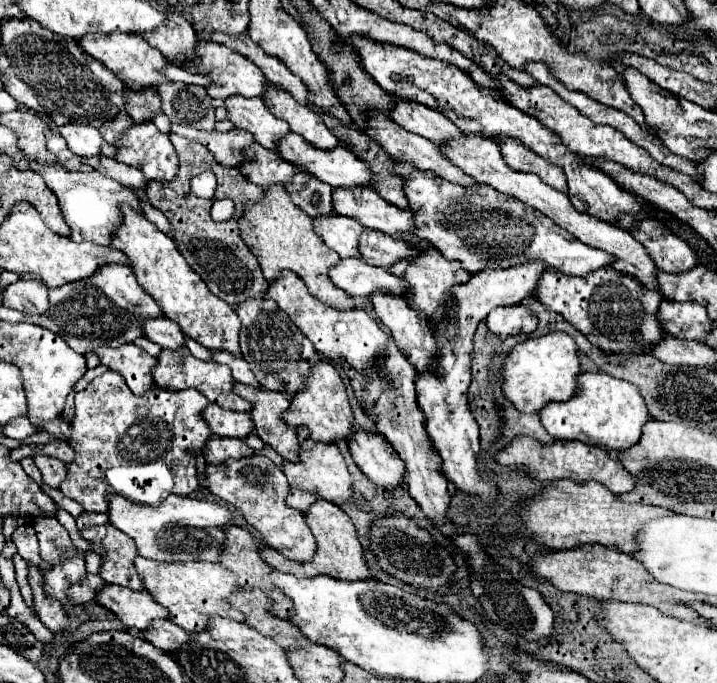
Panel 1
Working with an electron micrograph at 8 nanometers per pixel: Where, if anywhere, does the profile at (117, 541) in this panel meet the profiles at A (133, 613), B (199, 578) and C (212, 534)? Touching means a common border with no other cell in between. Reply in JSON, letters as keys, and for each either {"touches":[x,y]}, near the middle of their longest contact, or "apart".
{"A":{"touches":[124,585]},"B":{"touches":[138,572]},"C":{"touches":[126,535]}}

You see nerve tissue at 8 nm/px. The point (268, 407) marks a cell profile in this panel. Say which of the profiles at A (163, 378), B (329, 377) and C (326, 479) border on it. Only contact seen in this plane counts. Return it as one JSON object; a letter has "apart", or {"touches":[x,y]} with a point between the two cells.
{"A":{"touches":[242,397]},"B":{"touches":[285,411]},"C":{"touches":[297,447]}}

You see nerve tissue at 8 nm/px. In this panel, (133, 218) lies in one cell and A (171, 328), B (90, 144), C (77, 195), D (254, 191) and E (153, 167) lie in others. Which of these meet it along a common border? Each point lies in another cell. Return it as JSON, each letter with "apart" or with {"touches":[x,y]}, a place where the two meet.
{"A":{"touches":[175,322]},"B":"apart","C":{"touches":[122,217]},"D":{"touches":[199,275]},"E":"apart"}

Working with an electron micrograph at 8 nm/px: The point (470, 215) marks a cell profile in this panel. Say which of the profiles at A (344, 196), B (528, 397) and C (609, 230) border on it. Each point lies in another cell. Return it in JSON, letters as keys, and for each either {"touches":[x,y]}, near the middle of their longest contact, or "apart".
{"A":{"touches":[413,221]},"B":"apart","C":{"touches":[550,219]}}

